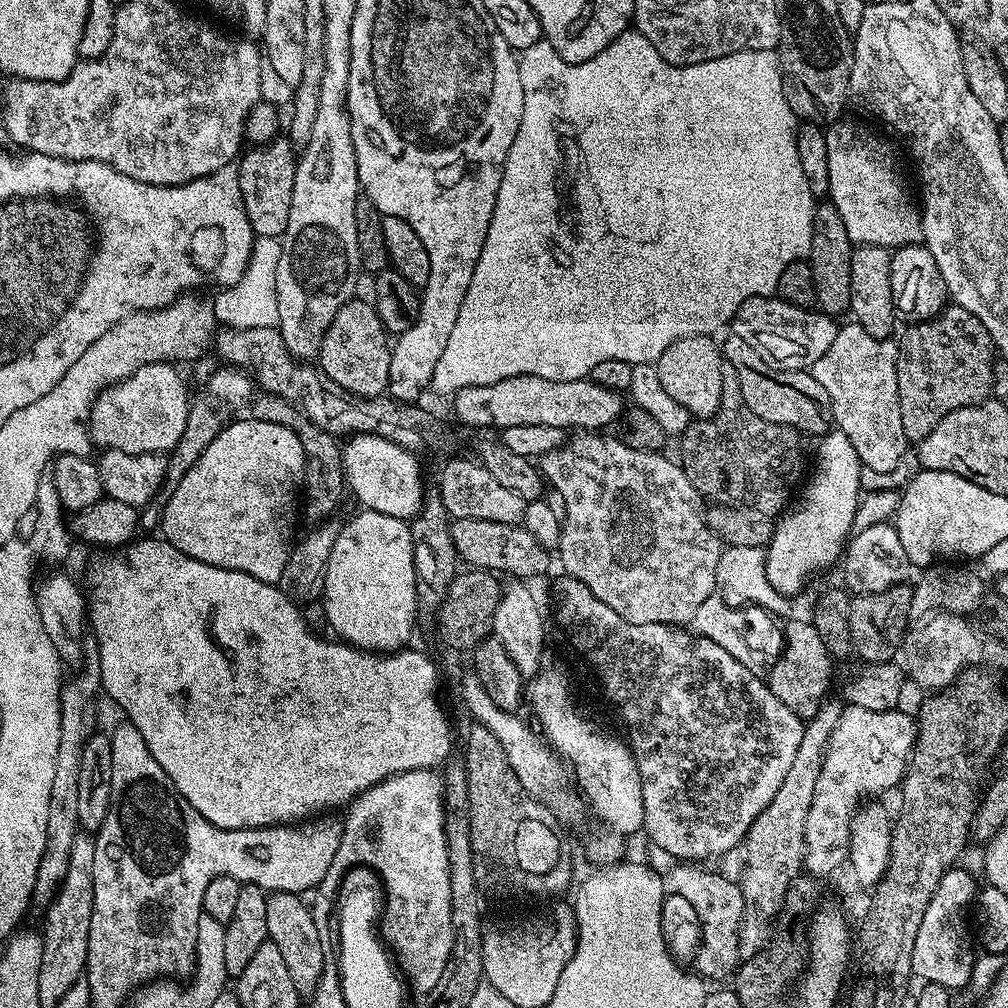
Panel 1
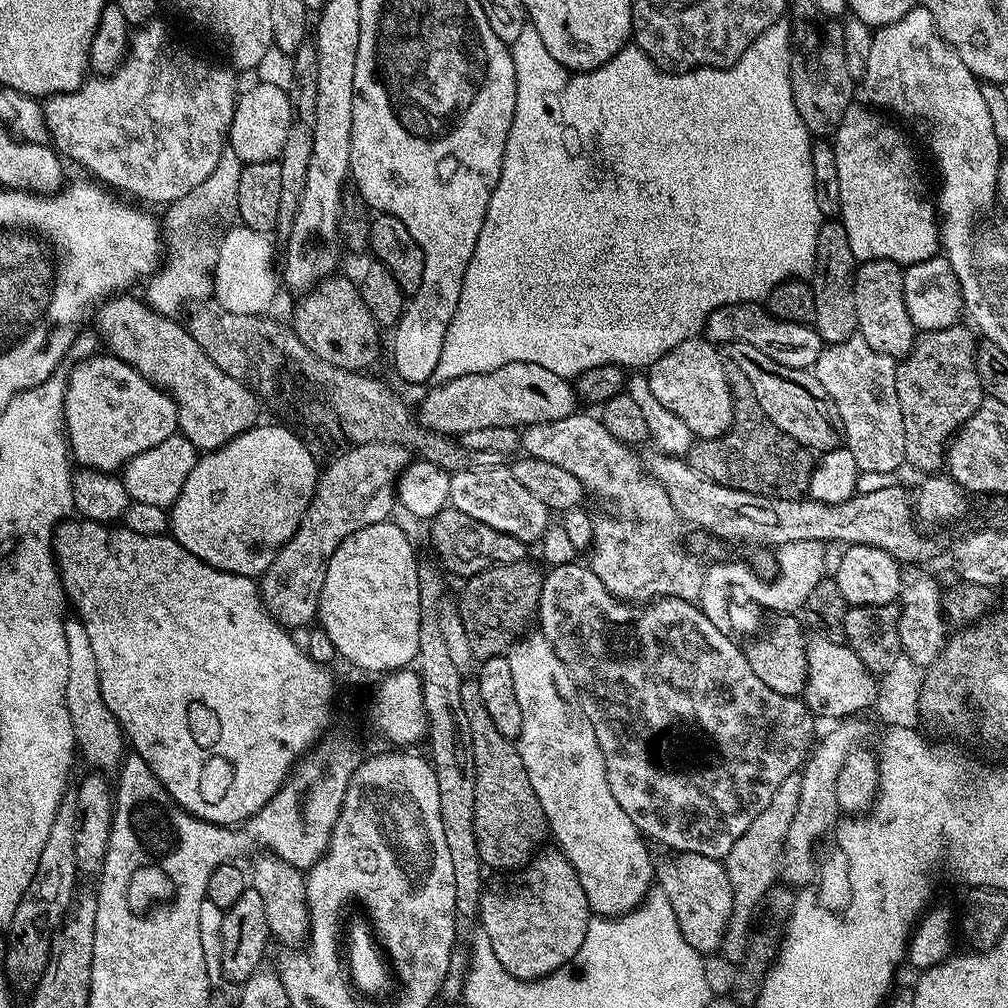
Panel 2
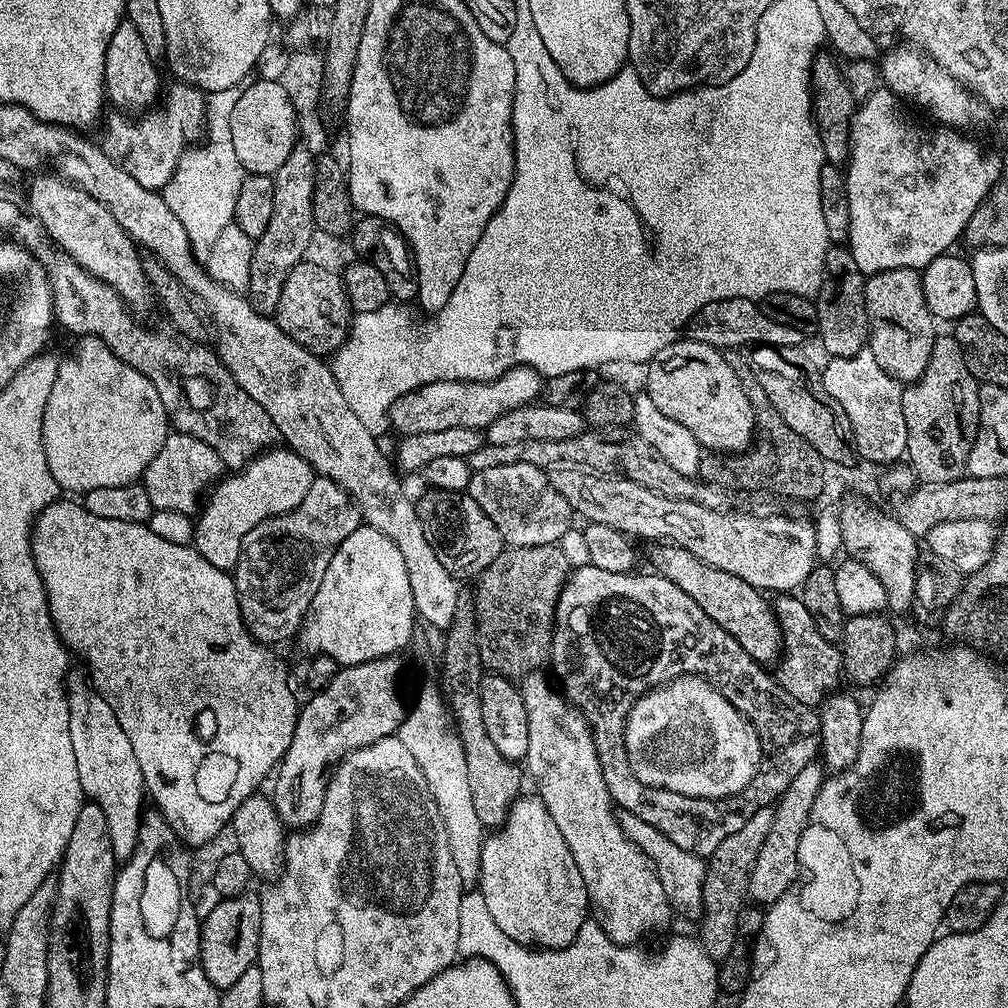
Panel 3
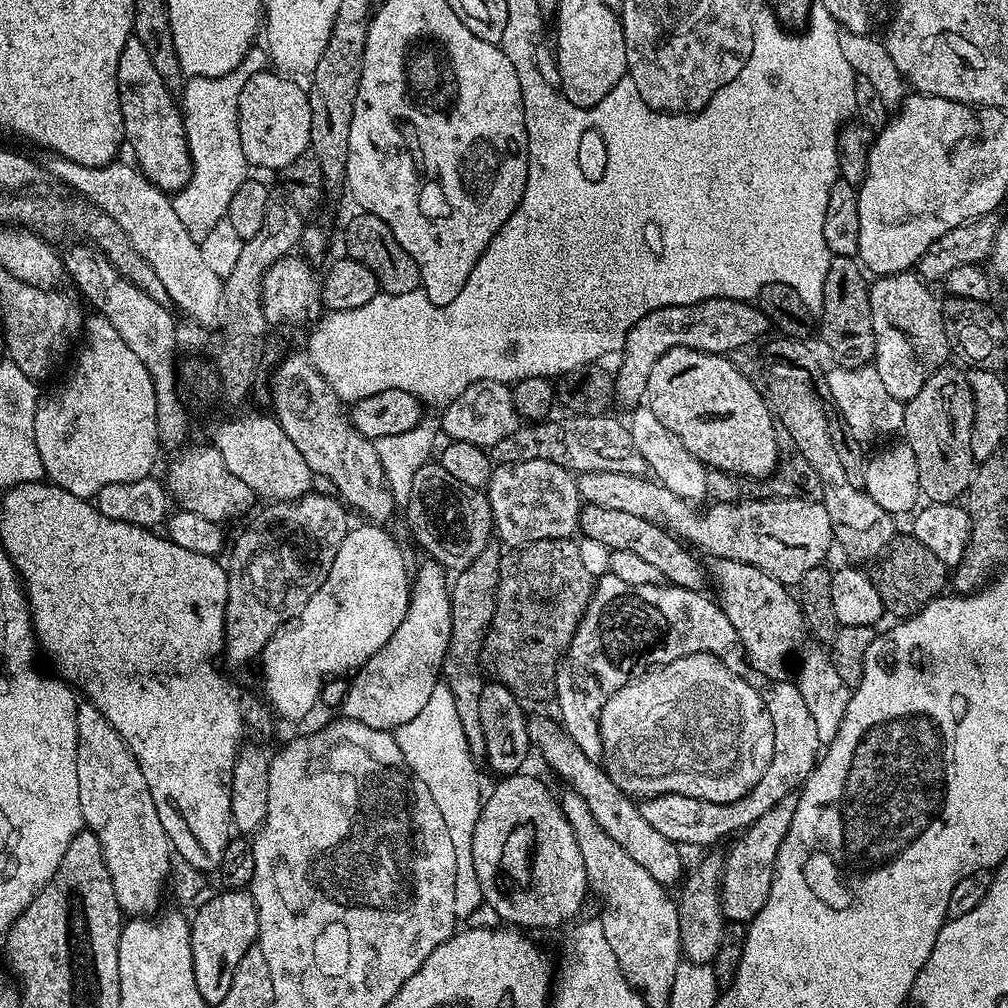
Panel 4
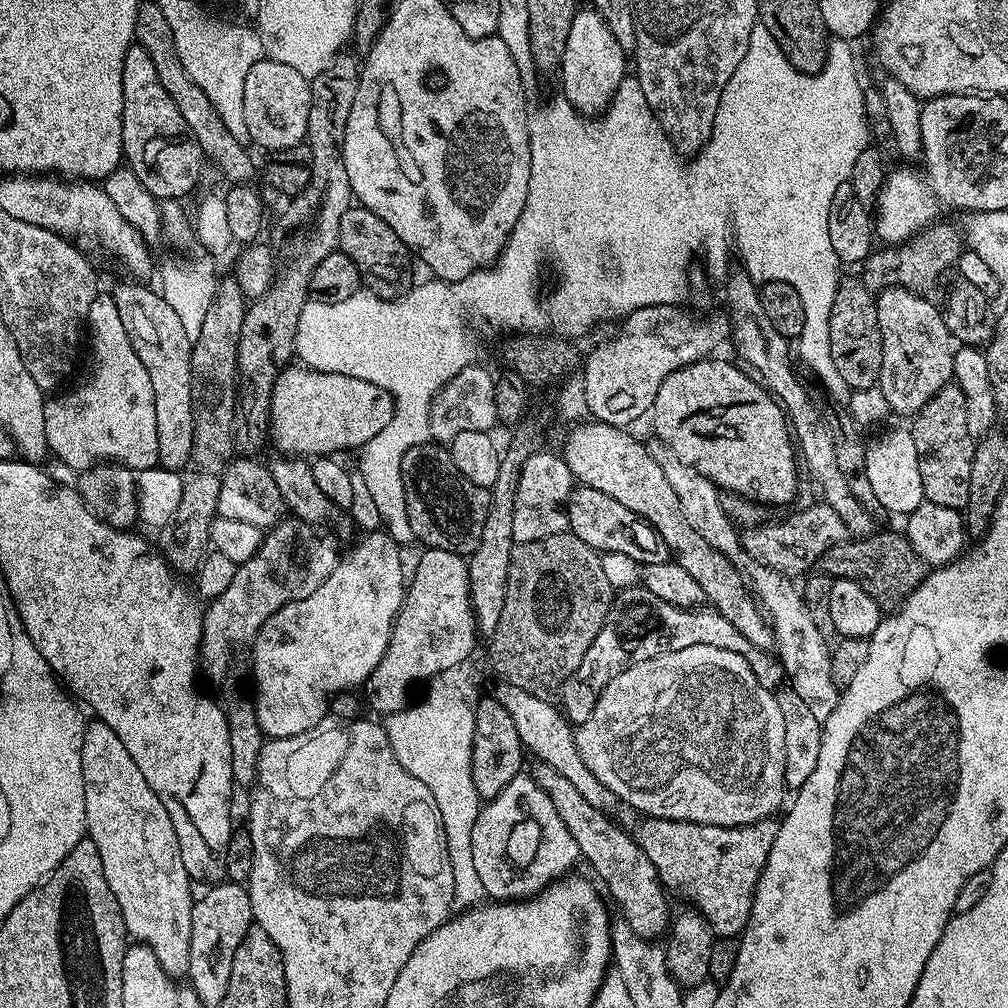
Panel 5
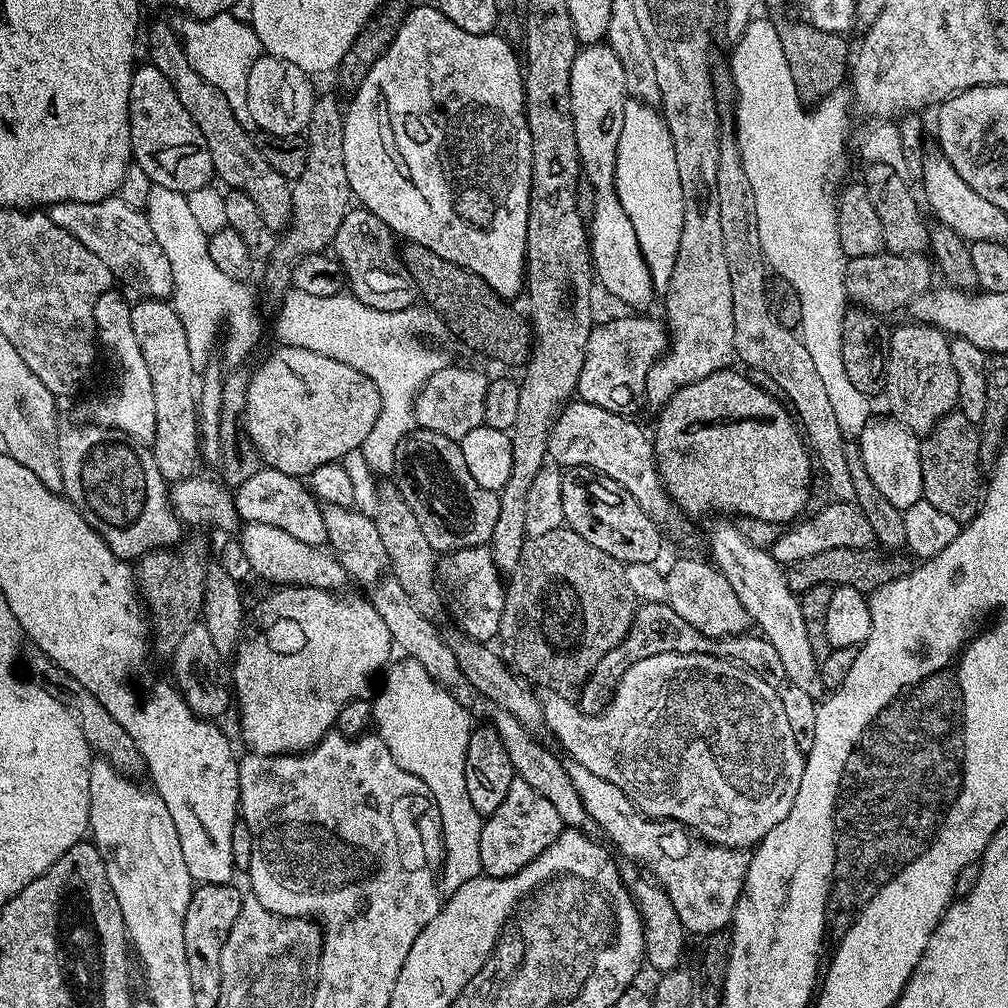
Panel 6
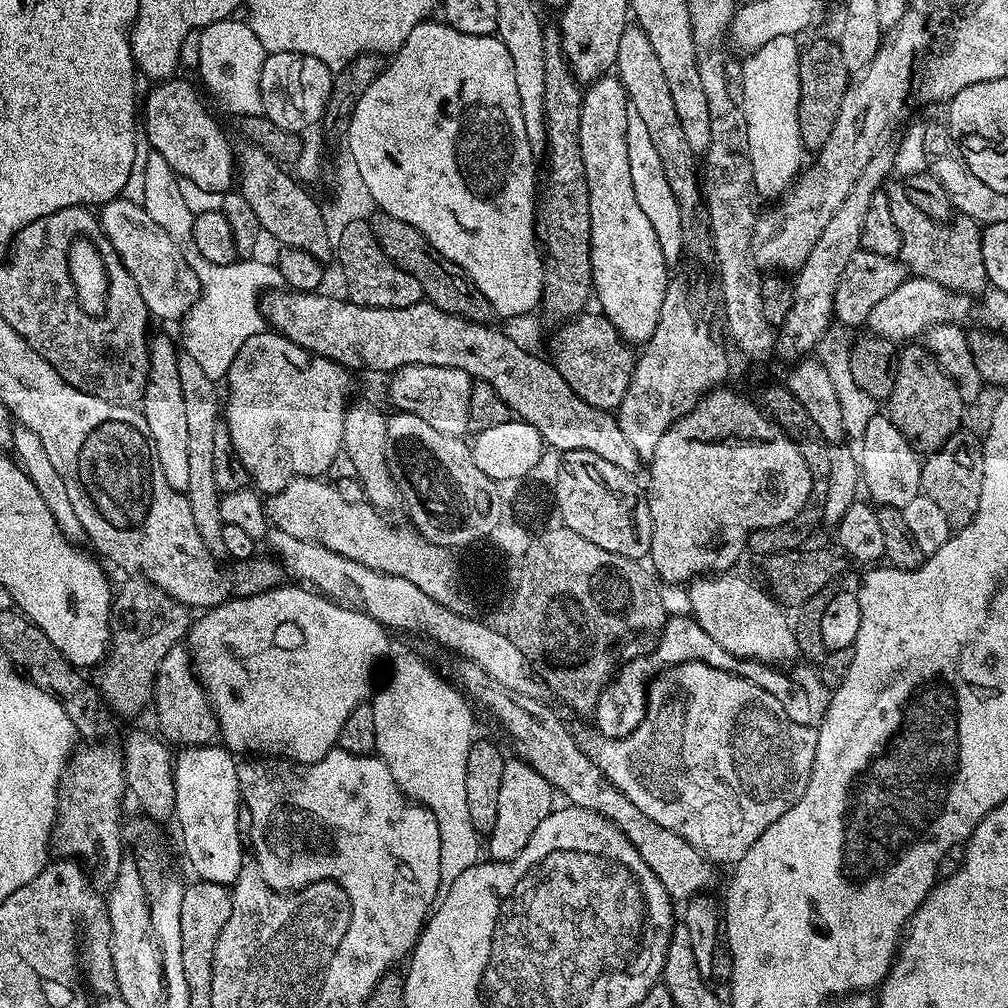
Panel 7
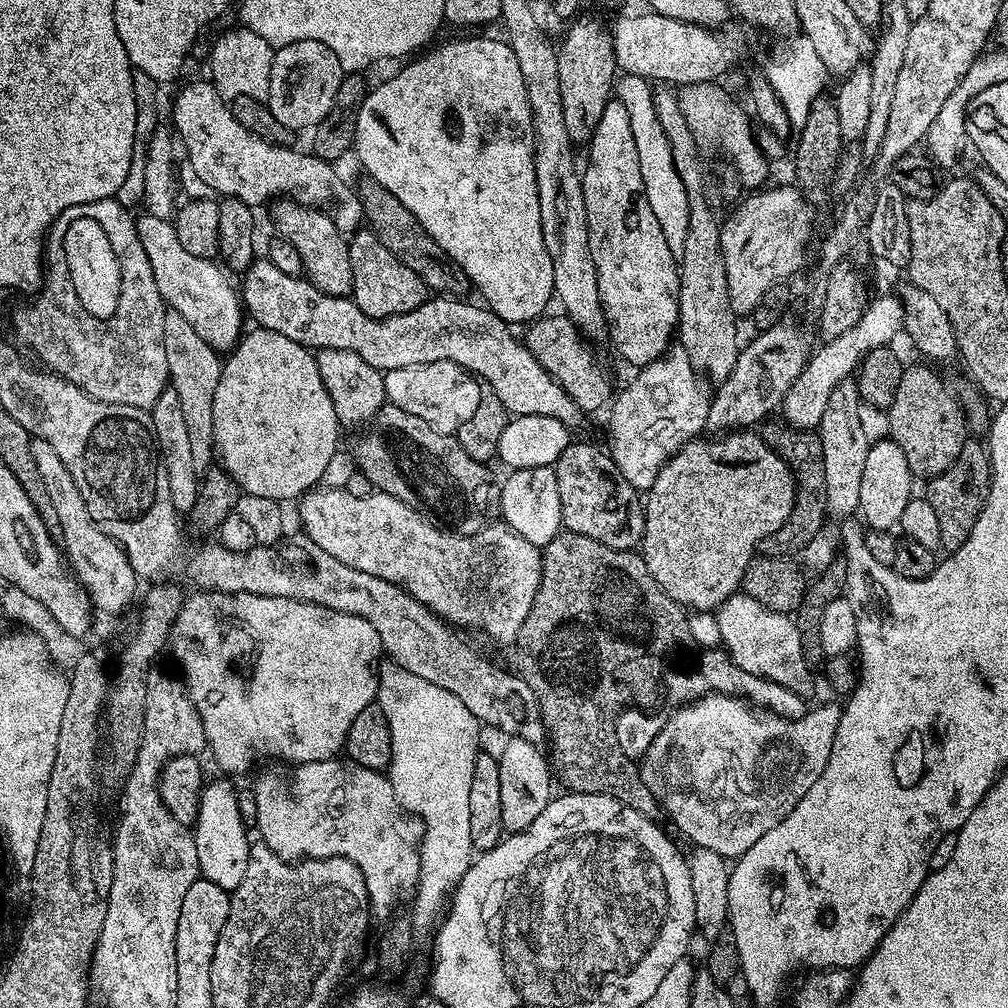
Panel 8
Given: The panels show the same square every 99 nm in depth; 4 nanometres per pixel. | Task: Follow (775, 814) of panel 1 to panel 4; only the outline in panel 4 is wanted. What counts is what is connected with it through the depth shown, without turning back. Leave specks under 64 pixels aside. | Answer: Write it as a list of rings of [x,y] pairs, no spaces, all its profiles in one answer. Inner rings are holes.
[[[708,856],[692,873],[690,871],[683,877],[679,885],[680,896],[676,900],[678,910],[678,930],[680,931],[680,951],[683,959],[692,964],[711,965],[712,960],[718,954],[718,946],[722,946],[722,934],[724,933],[724,911],[720,905],[720,874],[724,871],[724,856]]]

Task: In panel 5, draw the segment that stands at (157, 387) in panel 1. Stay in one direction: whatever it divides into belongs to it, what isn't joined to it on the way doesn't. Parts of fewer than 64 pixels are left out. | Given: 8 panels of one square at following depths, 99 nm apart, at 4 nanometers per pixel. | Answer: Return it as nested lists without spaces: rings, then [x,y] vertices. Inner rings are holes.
[[[97,294],[88,307],[86,332],[92,335],[92,365],[88,368],[88,377],[81,384],[73,386],[69,392],[61,391],[44,405],[46,418],[46,442],[48,451],[57,456],[76,474],[87,468],[95,468],[101,462],[115,462],[133,470],[154,468],[159,465],[158,458],[158,418],[154,418],[154,386],[150,386],[150,374],[142,366],[142,358],[134,354],[130,346],[130,334],[122,326],[122,314],[118,314],[115,295]]]

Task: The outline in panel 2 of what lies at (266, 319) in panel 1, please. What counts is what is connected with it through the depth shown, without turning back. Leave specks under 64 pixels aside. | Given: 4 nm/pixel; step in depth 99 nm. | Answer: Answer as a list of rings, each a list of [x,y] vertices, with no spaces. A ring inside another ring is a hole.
[[[234,224],[217,243],[213,297],[217,302],[236,315],[265,315],[274,302],[280,287],[278,272],[272,269],[274,248],[267,233],[250,230]]]

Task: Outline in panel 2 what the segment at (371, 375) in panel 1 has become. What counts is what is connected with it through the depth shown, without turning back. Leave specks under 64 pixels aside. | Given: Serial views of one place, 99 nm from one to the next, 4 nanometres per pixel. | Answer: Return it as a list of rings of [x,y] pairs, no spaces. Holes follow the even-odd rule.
[[[340,275],[321,280],[311,291],[301,295],[304,297],[292,312],[290,327],[323,362],[331,366],[364,370],[380,344],[381,329],[362,298],[357,281]]]

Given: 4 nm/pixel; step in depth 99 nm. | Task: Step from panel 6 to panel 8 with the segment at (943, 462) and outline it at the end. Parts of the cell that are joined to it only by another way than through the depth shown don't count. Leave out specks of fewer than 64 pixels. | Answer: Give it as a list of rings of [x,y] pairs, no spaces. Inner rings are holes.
[[[975,438],[965,440],[964,449],[945,472],[927,481],[926,498],[930,506],[934,506],[934,515],[938,517],[940,548],[945,553],[956,552],[958,546],[962,546],[966,538],[970,538],[974,530],[974,522],[978,522],[978,514],[986,502],[991,487],[992,468],[988,465],[988,450]]]

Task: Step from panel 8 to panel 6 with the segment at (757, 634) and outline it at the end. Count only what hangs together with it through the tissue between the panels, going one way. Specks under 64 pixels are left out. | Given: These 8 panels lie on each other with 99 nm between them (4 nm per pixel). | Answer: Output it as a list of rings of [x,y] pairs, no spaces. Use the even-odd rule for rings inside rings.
[[[676,560],[672,569],[665,575],[667,603],[694,630],[702,630],[707,636],[738,636],[747,633],[750,619],[746,606],[738,602],[738,594],[734,594],[734,586],[726,582],[715,564],[704,560]]]

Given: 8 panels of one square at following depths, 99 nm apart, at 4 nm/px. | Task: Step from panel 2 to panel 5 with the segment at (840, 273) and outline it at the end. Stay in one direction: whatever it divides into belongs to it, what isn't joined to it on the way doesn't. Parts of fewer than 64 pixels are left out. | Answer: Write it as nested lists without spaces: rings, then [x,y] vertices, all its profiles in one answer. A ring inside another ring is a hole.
[[[841,279],[836,288],[834,306],[830,306],[830,354],[849,389],[877,387],[882,370],[882,330],[878,330],[876,296],[863,279]]]

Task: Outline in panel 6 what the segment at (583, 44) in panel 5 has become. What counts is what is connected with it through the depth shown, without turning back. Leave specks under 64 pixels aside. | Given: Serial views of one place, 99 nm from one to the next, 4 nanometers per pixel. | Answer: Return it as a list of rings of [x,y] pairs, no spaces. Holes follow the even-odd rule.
[[[606,42],[598,44],[589,44],[581,47],[576,53],[574,58],[574,66],[570,66],[570,114],[574,114],[574,138],[578,142],[578,154],[580,155],[580,166],[582,169],[583,179],[586,184],[592,187],[592,192],[596,197],[592,200],[592,220],[590,216],[590,251],[592,254],[592,266],[594,269],[595,279],[613,296],[616,300],[621,300],[624,304],[629,304],[629,309],[644,310],[648,303],[651,302],[652,296],[654,297],[654,289],[652,286],[652,275],[646,266],[646,262],[640,253],[638,246],[638,238],[634,234],[634,226],[630,222],[630,218],[626,214],[626,210],[622,210],[622,202],[616,193],[616,151],[618,150],[618,138],[622,138],[622,126],[624,125],[624,111],[626,110],[626,102],[630,98],[627,93],[628,87],[626,86],[626,74],[622,74],[622,62],[618,62],[618,54],[614,54],[614,50]]]

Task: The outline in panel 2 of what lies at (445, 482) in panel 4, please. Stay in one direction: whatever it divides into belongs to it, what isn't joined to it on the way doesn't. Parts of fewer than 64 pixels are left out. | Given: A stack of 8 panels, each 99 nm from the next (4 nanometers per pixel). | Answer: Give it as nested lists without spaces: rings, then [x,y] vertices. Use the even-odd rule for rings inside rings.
[[[447,507],[432,517],[430,521],[432,527],[432,548],[440,555],[439,563],[445,569],[457,572],[461,578],[477,576],[482,570],[493,568],[496,564],[513,564],[525,559],[526,544],[518,538],[511,537],[510,534],[500,533],[488,526],[485,522],[478,522],[475,518],[470,518],[462,511]]]

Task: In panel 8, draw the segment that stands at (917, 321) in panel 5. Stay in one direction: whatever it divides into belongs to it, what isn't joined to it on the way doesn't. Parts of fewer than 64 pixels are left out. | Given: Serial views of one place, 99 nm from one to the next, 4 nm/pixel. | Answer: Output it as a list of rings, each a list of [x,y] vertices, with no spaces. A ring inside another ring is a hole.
[[[924,362],[920,363],[922,364],[909,363],[905,367],[902,382],[898,382],[898,394],[894,394],[894,402],[886,411],[890,422],[888,436],[902,450],[902,454],[906,454],[906,462],[910,466],[913,477],[920,479],[921,476],[921,481],[927,482],[945,472],[955,462],[958,454],[964,449],[965,440],[969,439],[970,428],[966,423],[965,409],[962,404],[960,408],[959,402],[948,393],[943,378],[932,369],[935,367]]]

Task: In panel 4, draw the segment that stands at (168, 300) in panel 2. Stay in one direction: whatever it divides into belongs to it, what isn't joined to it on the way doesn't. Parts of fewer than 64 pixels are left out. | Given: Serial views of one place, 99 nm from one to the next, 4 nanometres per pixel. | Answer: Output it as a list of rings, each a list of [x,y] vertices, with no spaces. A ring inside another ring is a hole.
[[[253,46],[234,70],[218,78],[189,76],[183,81],[182,115],[188,135],[192,173],[184,188],[175,193],[171,201],[174,214],[178,214],[180,221],[192,231],[195,240],[203,240],[219,220],[227,217],[234,190],[249,179],[250,165],[239,142],[239,95],[251,76],[265,71],[269,64],[267,51],[263,47]]]

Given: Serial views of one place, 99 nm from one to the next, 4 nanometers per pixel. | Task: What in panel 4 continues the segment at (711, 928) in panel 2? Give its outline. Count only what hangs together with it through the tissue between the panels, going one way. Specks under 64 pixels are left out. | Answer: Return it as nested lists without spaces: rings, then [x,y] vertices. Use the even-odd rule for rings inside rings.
[[[532,716],[528,722],[528,743],[533,749],[540,751],[540,756],[568,783],[567,787],[576,792],[590,806],[590,814],[594,814],[594,822],[646,870],[652,878],[670,888],[677,885],[684,874],[682,856],[679,845],[665,838],[654,828],[646,818],[642,818],[640,805],[633,797],[624,793],[608,776],[597,761],[586,758],[578,747],[578,742],[565,734],[563,728],[555,719],[548,716]]]

